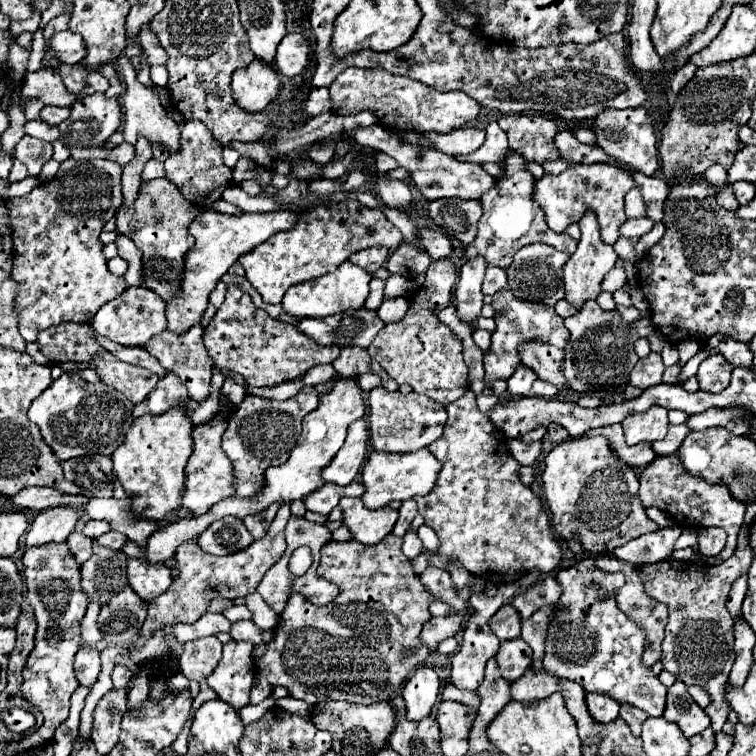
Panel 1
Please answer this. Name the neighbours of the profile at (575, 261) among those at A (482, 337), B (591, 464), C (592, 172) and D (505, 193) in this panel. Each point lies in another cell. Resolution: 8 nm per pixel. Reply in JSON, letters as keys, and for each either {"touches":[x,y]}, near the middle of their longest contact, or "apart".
{"A":"apart","B":"apart","C":{"touches":[598,226]},"D":{"touches":[575,248]}}

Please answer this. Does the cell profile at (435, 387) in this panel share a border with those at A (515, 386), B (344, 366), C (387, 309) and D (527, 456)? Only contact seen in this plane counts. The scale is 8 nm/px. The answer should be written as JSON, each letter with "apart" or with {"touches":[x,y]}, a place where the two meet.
{"A":"apart","B":{"touches":[371,357]},"C":{"touches":[403,316]},"D":"apart"}

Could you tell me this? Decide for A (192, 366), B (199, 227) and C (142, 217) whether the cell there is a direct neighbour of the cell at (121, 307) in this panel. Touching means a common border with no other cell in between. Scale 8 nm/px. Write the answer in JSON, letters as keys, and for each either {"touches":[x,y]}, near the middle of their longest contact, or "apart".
{"A":{"touches":[152,337]},"B":{"touches":[165,315]},"C":{"touches":[155,293]}}

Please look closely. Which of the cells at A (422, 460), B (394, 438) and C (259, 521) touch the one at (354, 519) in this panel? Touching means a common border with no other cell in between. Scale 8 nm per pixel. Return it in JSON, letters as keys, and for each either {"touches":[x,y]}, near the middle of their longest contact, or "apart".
{"A":{"touches":[368,507]},"B":"apart","C":"apart"}

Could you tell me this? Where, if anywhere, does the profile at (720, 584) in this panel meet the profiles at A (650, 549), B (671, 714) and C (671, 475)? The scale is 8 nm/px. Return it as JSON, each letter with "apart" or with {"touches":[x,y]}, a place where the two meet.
{"A":{"touches":[653,562]},"B":{"touches":[708,716]},"C":{"touches":[736,544]}}

